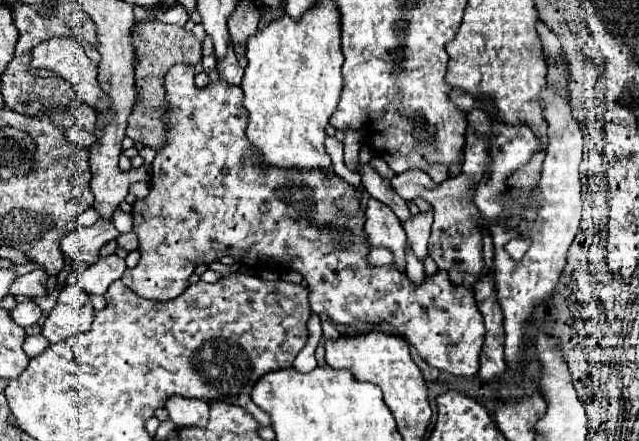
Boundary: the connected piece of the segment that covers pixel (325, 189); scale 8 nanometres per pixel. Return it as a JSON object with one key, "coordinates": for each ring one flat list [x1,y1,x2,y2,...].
{"coordinates":[[173,66,169,70,169,74,165,76,165,90,167,90,167,104,169,104,169,120,167,120,167,126,171,128,169,130,169,138,167,138,167,144,161,148,161,152,155,156,153,160,153,176,151,176,151,192,147,198,143,200,137,200,137,204,133,204,133,232,137,234,139,238,139,246,141,246,141,258,139,258,139,264,135,268,127,268,125,270,125,278,123,278,123,284,127,288,131,288,137,296,143,296,147,300,155,300,155,302,167,302,167,300,173,300,177,298,187,286,189,286,189,276,193,274,195,266,199,264,211,264,213,260,221,260,223,256,231,256,235,258,235,262,241,262,241,264,247,264,247,266,255,266,255,268,285,268,285,270,297,270,303,274,303,278,307,280,309,288,311,288,311,296,309,296,309,302,311,302,311,310,315,314,327,314,335,324,341,324,341,326,347,326,355,332,365,332,365,330,371,330,371,328,385,328,385,330,391,330,395,334,399,334,403,340,407,340,411,346,417,348,419,356,429,362,431,366,443,370,443,372,449,372,453,376,475,376,477,370,479,370,479,354,481,354,481,346,483,346,483,340,485,340,485,324,483,324,483,316,475,304,475,298,473,294,467,290,467,288,461,288,461,286,453,286,447,278,445,272,437,272,433,278,425,278,423,284,419,288,415,288,405,274,397,272,393,264,389,266,381,266,381,268,375,268,375,266,369,266,365,256,369,252,369,244,363,236,363,222,365,222,365,216,359,214,359,200,353,198,353,186,347,184,343,178,339,176,333,176,331,180,325,180,323,172,319,170,313,170,313,172,289,172,289,170,279,170,279,168,263,168,259,164,259,158,257,154,253,152,253,146,249,144,247,136,245,136,245,130,247,130,247,110,243,108,243,92,239,86,233,86,225,80,217,80,217,82,209,82,203,90,195,86,193,82,195,78,195,72,191,66]]}

